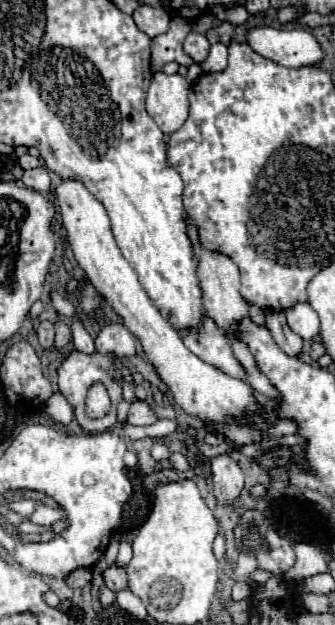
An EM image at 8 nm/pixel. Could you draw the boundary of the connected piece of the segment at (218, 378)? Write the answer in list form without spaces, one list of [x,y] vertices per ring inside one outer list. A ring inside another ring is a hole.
[[[78,180],[62,182],[56,188],[56,196],[60,202],[64,228],[68,232],[68,242],[80,268],[86,272],[88,280],[102,294],[102,298],[112,306],[112,310],[122,318],[126,328],[138,338],[148,362],[156,368],[158,376],[172,392],[176,404],[188,416],[196,416],[202,422],[238,422],[250,424],[256,430],[266,430],[270,426],[268,416],[262,404],[254,398],[254,390],[250,388],[250,384],[224,374],[208,362],[202,362],[194,352],[186,348],[180,334],[170,326],[170,322],[160,316],[160,312],[140,286],[134,268],[120,252],[110,230],[110,218],[106,214],[106,208]]]

